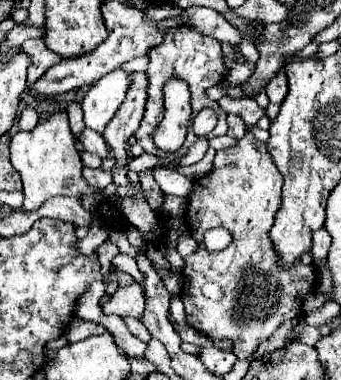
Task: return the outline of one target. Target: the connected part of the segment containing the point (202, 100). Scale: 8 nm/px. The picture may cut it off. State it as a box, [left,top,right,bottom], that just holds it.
[136,27,228,165]

